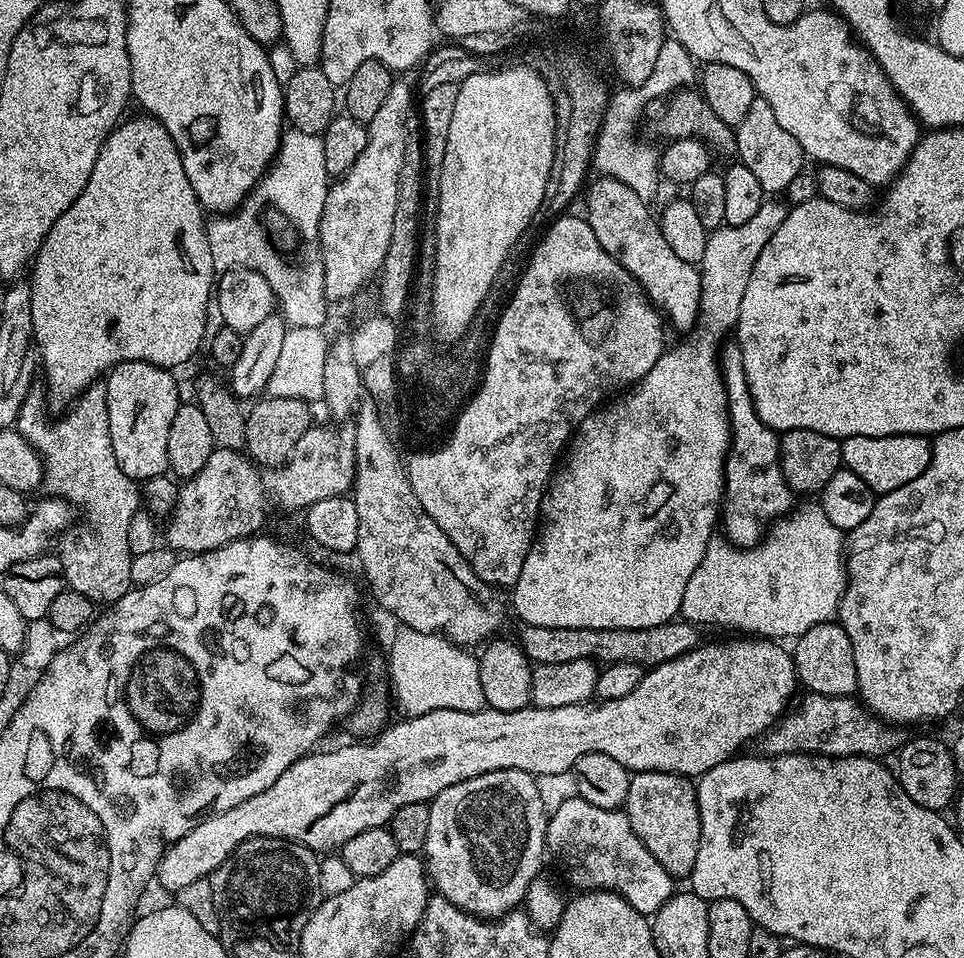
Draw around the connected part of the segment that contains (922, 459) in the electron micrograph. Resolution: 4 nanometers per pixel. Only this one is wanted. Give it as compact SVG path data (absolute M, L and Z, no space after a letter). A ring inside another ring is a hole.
M846 436L840 440L840 462L877 494L893 492L930 466L932 446L927 436Z

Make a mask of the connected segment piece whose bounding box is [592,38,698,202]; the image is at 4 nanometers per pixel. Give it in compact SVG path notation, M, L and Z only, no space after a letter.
M679 38L665 39L662 50L658 52L658 62L654 62L654 71L650 78L642 82L642 86L620 86L609 95L608 105L604 111L604 121L600 132L596 135L596 145L592 151L592 168L600 176L609 176L634 190L638 198L652 202L655 201L656 187L662 184L660 175L660 162L657 149L643 144L636 137L636 123L641 123L646 109L653 102L659 102L678 92L682 88L695 85L698 80L698 64L692 61L693 53L682 46Z

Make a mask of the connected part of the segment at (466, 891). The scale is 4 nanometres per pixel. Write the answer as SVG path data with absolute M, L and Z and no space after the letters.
M494 770L490 774L482 774L478 778L470 778L466 782L458 782L446 790L442 790L428 804L428 809L430 810L430 830L426 834L426 846L422 853L422 859L426 865L431 887L439 895L444 896L450 902L454 902L454 906L458 906L462 911L485 920L495 920L505 916L507 912L519 909L525 903L528 887L532 880L541 875L540 863L543 862L544 856L546 857L549 813L542 806L542 798L538 794L536 777L532 773L523 772L522 770Z

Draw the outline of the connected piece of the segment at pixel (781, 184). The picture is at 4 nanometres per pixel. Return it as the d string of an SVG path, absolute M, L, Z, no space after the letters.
M756 99L750 106L746 118L735 125L736 150L735 155L739 163L746 166L746 170L751 170L758 177L758 183L766 194L780 194L783 188L788 188L796 180L796 175L803 170L806 165L806 157L802 146L787 130L778 123L778 117L774 115L774 110L770 102Z

